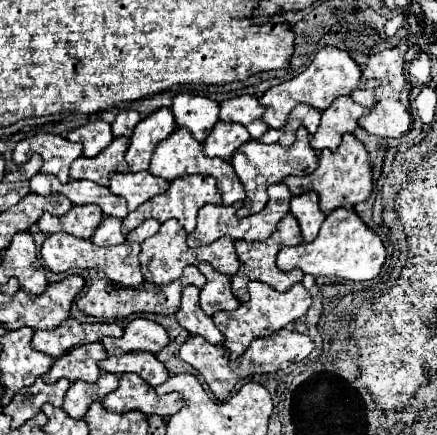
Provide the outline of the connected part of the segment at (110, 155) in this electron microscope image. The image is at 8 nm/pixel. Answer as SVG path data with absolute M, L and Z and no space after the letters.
M114 138L112 144L104 150L104 154L98 154L96 158L84 158L84 156L76 158L72 162L72 166L70 166L70 178L72 180L86 178L86 180L92 180L92 182L96 182L100 186L108 186L108 180L110 180L112 172L128 172L128 164L124 160L126 148L128 148L128 138Z

